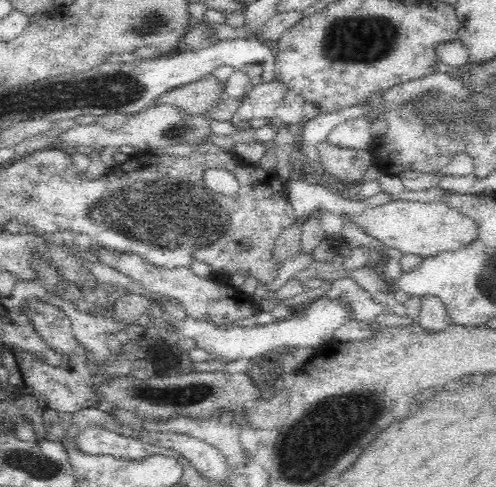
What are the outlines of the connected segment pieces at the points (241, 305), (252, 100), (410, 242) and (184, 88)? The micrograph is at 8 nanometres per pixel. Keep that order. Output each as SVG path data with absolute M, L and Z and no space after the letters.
M93 244L87 251L98 257L101 264L107 264L130 277L133 281L138 282L146 293L159 292L160 295L177 298L187 316L194 320L224 325L228 322L248 318L248 316L252 316L260 311L258 305L254 304L251 292L243 293L240 289L224 282L217 282L213 278L200 278L191 271L187 262L174 269L164 269L150 264L147 260L136 254L112 251L105 247L100 247L100 245Z
M273 81L249 87L238 109L230 122L241 120L268 119L276 120L276 108L287 96L288 87L284 83Z
M393 198L389 202L379 201L357 215L356 220L367 235L378 240L387 249L393 248L403 254L415 254L422 258L433 257L442 252L454 252L478 240L474 220L452 209L442 200L431 203L400 198Z
M211 73L165 92L156 105L172 105L184 115L206 114L226 98L225 84Z

